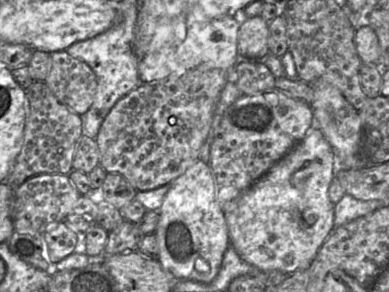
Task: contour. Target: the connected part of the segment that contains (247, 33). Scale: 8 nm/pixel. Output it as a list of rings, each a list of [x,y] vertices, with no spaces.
[[[261,16],[247,18],[239,26],[237,51],[241,60],[260,60],[269,52],[268,24]]]

